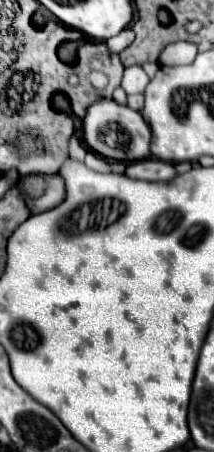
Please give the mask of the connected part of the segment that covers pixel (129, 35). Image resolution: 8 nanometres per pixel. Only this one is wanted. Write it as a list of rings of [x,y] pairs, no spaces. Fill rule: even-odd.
[[[124,29],[118,37],[108,39],[106,45],[108,45],[108,49],[110,49],[112,55],[120,55],[132,41],[134,41],[134,31],[132,29]]]

